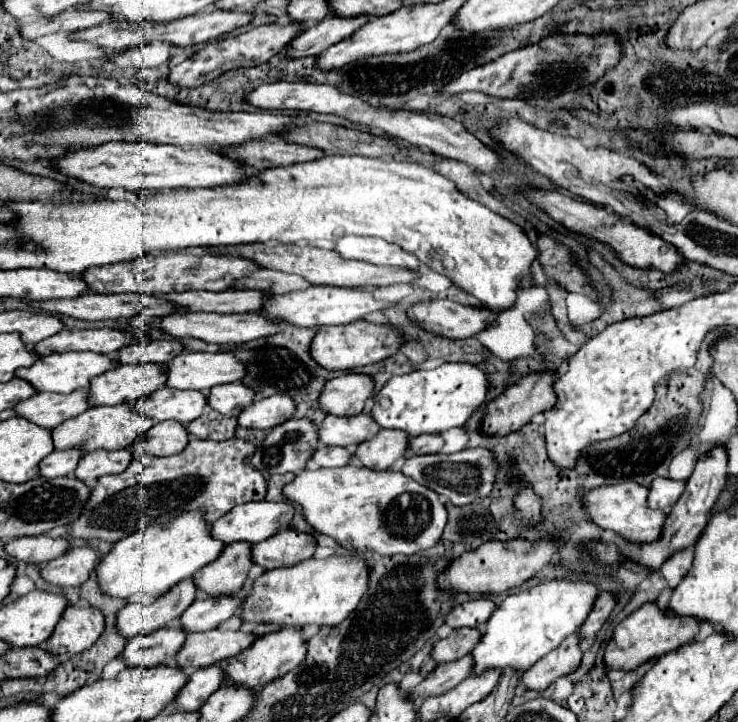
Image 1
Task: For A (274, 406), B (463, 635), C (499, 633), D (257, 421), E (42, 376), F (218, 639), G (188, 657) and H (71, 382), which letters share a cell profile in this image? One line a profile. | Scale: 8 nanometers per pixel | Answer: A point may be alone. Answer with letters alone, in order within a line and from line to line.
A D
B
C
E H
F G

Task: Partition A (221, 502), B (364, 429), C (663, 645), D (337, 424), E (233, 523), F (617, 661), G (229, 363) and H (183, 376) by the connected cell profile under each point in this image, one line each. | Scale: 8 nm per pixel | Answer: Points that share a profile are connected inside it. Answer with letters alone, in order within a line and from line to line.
A
B D
C F
E
G H

